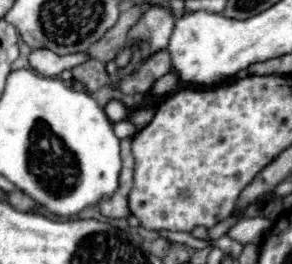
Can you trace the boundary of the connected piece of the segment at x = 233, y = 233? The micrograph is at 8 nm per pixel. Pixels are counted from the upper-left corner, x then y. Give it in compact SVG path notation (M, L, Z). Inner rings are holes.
M242 217L235 226L228 231L228 236L242 245L258 244L264 234L271 229L271 223L264 217Z

